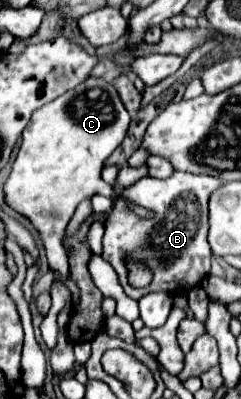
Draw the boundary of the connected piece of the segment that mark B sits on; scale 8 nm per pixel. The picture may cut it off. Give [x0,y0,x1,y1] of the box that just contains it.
[104,171,222,299]

